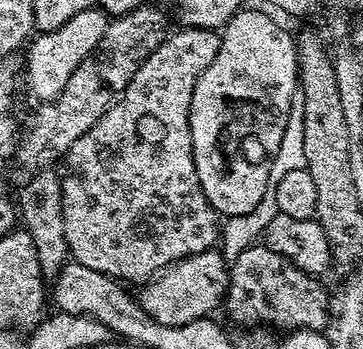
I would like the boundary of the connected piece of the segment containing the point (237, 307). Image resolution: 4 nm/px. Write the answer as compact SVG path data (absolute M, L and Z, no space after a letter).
M252 245L243 249L239 257L231 261L229 269L229 289L223 300L224 310L229 310L229 315L237 323L245 325L268 325L282 332L291 331L319 331L324 332L329 325L330 292L325 292L320 278L309 275L299 269L290 261L275 253L270 247Z

